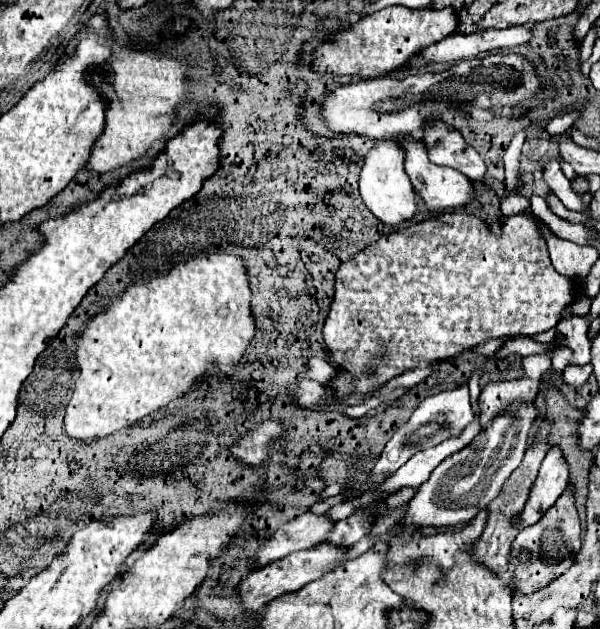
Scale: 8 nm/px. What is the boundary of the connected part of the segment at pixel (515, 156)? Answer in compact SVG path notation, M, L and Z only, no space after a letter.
M519 131L511 139L511 145L505 150L503 161L505 165L505 187L507 191L516 191L515 184L519 177L519 157L522 155L525 135L527 135L527 131Z

